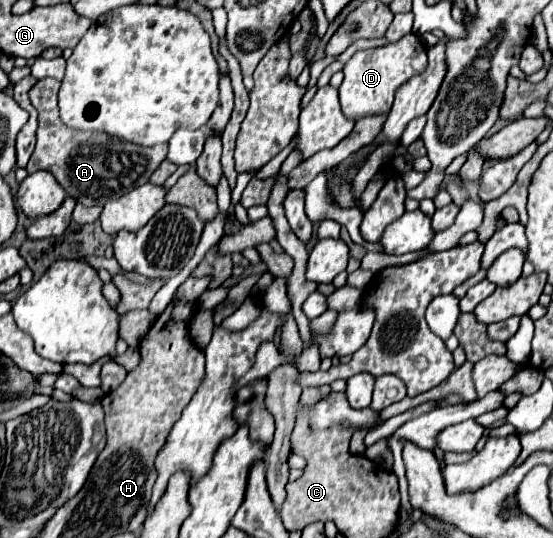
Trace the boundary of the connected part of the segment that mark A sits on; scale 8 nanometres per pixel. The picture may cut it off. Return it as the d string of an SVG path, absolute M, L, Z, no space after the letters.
M39 79L35 87L31 87L29 91L31 105L39 111L39 129L37 129L37 147L27 163L27 171L35 173L39 169L45 169L53 173L59 185L65 189L65 193L87 207L105 205L109 199L117 199L123 193L129 193L131 189L147 183L153 171L165 159L167 143L155 147L141 147L109 139L105 133L77 131L65 127L59 119L57 107L59 85L61 83L57 79Z

